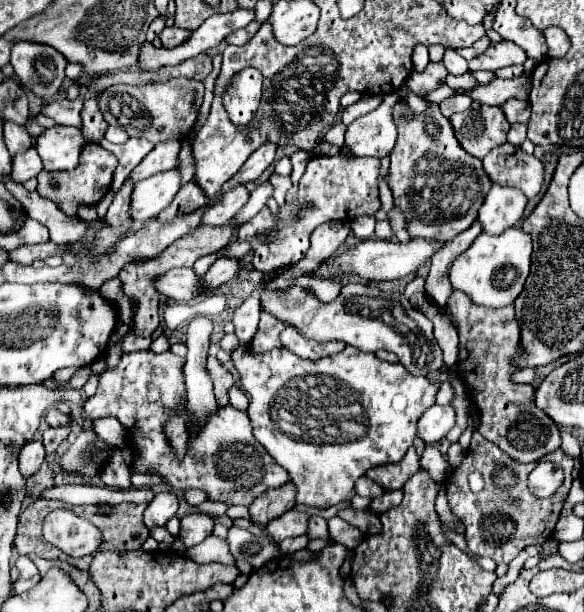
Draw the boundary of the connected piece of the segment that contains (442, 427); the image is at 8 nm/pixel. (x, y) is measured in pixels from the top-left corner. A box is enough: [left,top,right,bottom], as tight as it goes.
[418,405,454,445]

